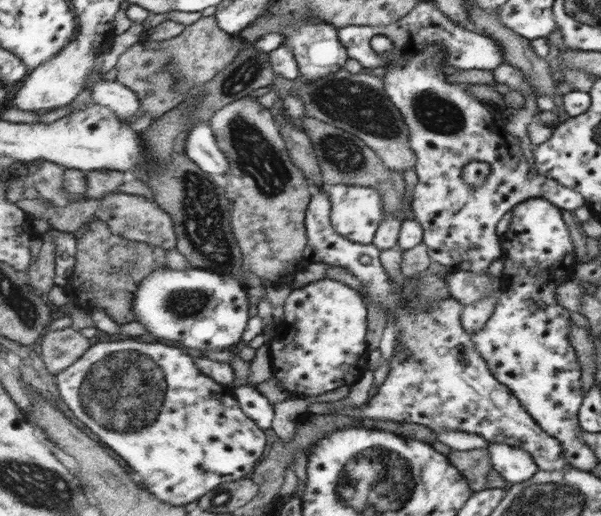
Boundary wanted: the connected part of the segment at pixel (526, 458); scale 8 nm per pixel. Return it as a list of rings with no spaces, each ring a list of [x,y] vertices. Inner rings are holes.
[[[501,443],[487,445],[493,468],[506,481],[519,483],[536,476],[540,468],[529,451]]]

